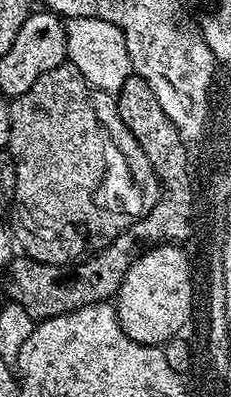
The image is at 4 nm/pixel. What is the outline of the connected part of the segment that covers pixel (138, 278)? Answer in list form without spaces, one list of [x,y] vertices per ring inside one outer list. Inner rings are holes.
[[[180,245],[149,246],[145,255],[144,252],[137,254],[130,269],[126,269],[126,277],[122,277],[122,285],[114,296],[116,316],[126,337],[136,343],[145,343],[147,347],[164,345],[181,334],[184,322],[192,315],[192,263],[182,248]]]

